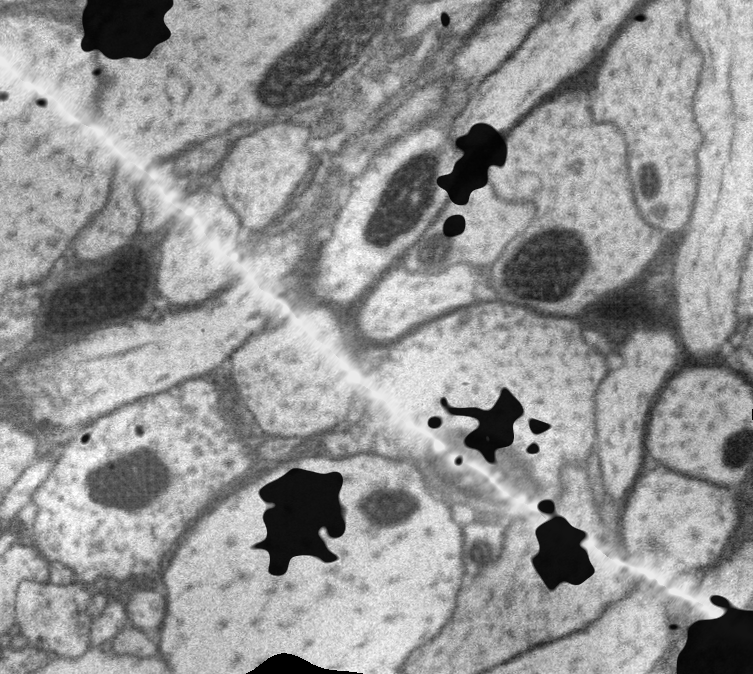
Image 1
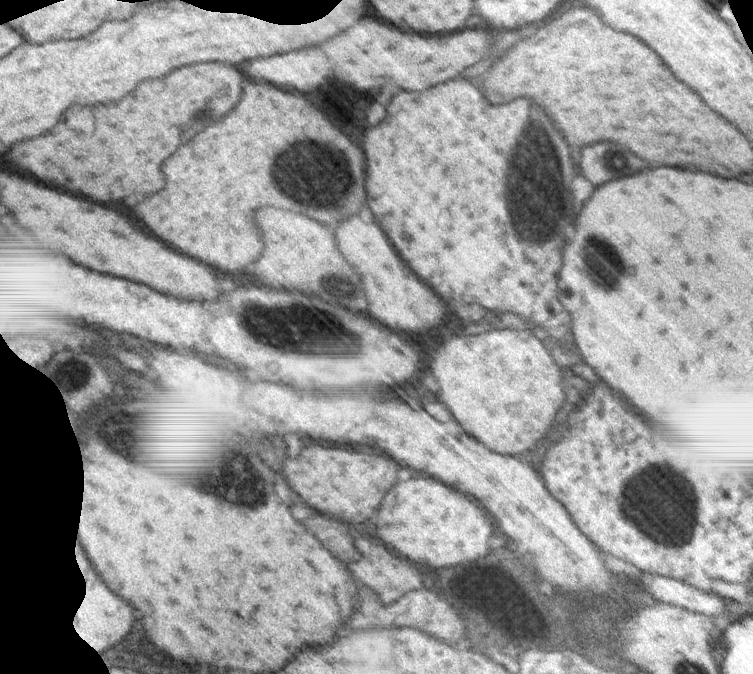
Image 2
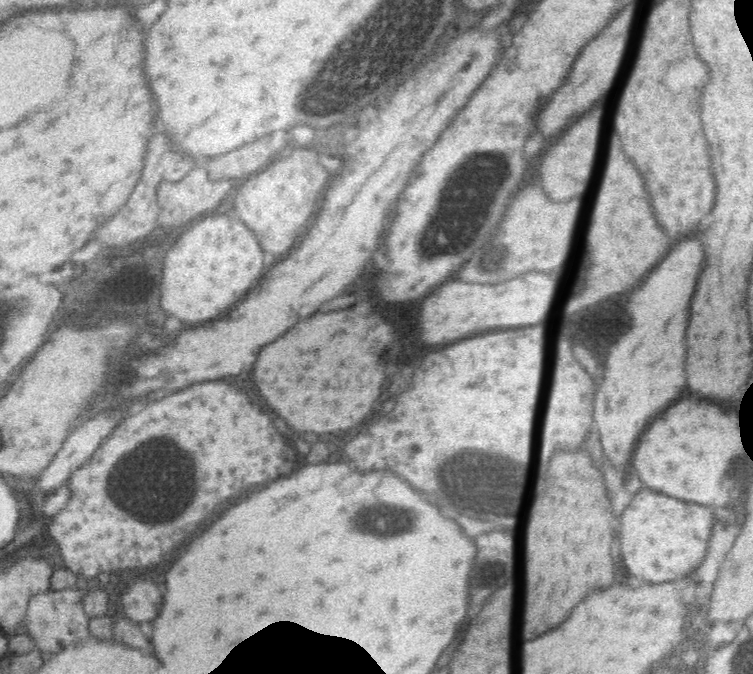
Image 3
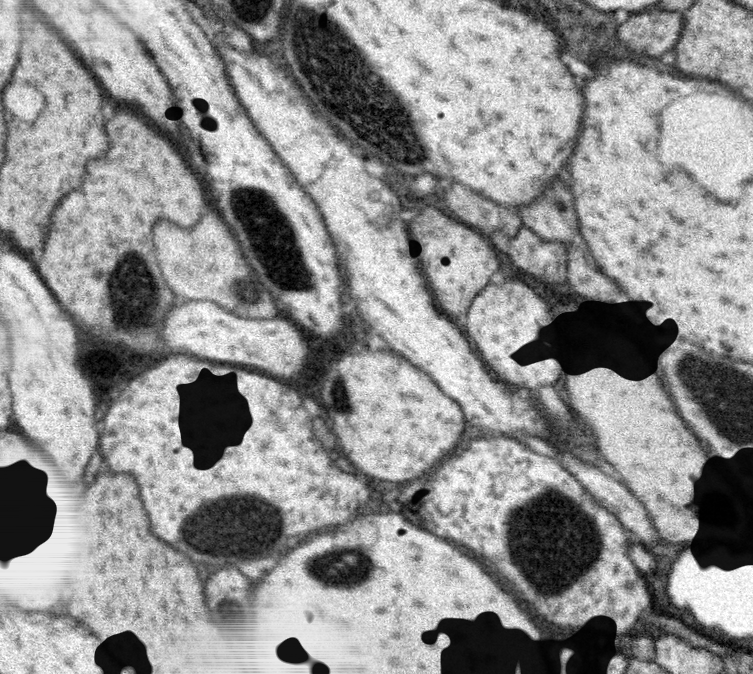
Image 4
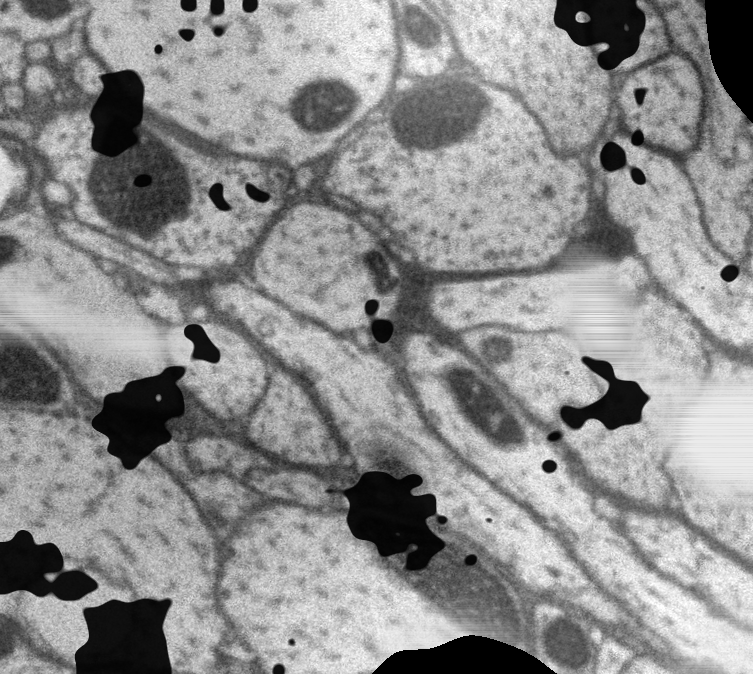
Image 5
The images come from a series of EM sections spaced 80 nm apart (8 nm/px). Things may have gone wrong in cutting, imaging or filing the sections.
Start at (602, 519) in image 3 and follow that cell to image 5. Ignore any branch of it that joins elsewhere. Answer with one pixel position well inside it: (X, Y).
(521, 27)

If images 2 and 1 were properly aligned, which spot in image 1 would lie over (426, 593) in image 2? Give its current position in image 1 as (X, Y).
(137, 225)

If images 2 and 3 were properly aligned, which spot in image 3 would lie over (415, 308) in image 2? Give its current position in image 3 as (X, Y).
(432, 328)

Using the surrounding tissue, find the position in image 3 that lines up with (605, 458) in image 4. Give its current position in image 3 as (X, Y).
(111, 391)

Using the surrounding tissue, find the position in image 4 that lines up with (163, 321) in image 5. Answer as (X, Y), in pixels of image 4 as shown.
(557, 396)

